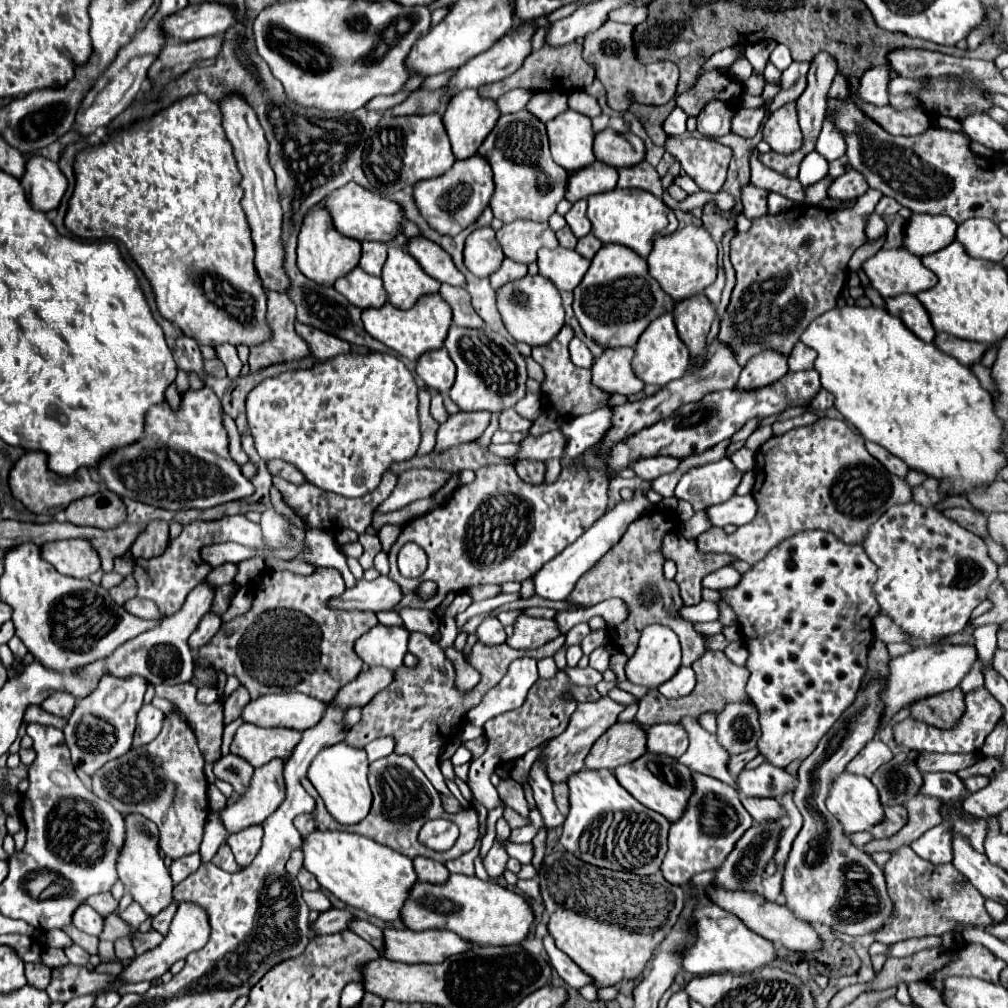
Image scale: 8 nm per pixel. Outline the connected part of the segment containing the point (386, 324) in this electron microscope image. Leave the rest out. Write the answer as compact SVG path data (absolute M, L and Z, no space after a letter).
M439 294L423 296L413 308L399 310L393 304L385 304L381 308L367 308L363 310L363 324L365 330L383 342L387 348L395 350L399 356L409 360L419 360L425 352L439 350L443 346L443 340L447 338L449 326L451 326L451 308L447 308L447 302Z

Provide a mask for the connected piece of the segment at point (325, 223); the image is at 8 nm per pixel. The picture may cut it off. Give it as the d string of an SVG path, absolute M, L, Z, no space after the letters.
M317 206L307 214L307 218L303 220L303 226L299 232L299 244L297 244L297 266L307 278L323 286L333 286L337 278L347 276L353 268L357 268L359 258L361 258L361 244L357 240L341 236L333 228L329 214L323 212L321 206Z

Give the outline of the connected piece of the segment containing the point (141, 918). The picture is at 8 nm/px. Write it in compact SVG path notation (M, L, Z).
M131 902L131 904L129 904L129 908L121 914L121 918L123 918L123 920L127 920L127 922L133 926L133 932L135 932L135 930L139 928L139 924L147 920L147 912L143 912L141 904Z

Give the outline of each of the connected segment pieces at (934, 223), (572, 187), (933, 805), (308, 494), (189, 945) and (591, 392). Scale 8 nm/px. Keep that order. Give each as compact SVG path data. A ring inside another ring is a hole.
M913 214L905 226L903 246L915 256L923 258L931 252L939 252L955 240L957 224L947 216Z
M597 160L597 164L581 168L579 172L569 176L565 198L569 202L577 202L577 200L589 198L593 194L601 194L601 192L613 190L617 186L617 178L619 176L617 176L617 170L613 166L601 164Z
M929 796L911 798L905 806L909 812L907 824L895 836L889 836L883 840L871 840L869 844L865 844L863 850L867 854L873 854L873 852L895 852L901 846L909 846L927 830L931 830L935 824L939 824L939 820L943 820L939 814L939 806L941 806L941 800L937 798L929 798Z
M389 470L383 474L381 478L381 484L369 492L367 496L359 496L359 498L343 498L343 496L335 496L333 492L323 492L319 488L315 488L313 484L305 482L303 486L295 486L295 484L289 484L287 480L275 476L273 478L273 486L281 492L283 500L291 506L291 510L301 518L305 520L307 528L321 528L321 530L341 530L341 528L351 528L355 530L357 534L363 534L365 528L371 524L371 518L373 518L373 510L391 494L391 490L395 488L397 484L397 476Z
M181 902L181 904L179 904L179 910L177 910L177 914L175 914L175 918L173 918L173 922L171 922L169 934L165 936L165 940L163 940L155 950L149 950L149 952L145 952L145 954L141 954L141 956L135 956L135 958L129 962L129 966L117 976L115 988L105 988L103 992L95 992L93 996L97 998L97 996L107 994L107 992L117 992L117 990L119 990L121 986L125 986L125 984L133 984L133 982L141 982L141 980L149 980L149 982L151 982L151 980L163 976L163 974L171 968L173 962L177 962L177 960L185 958L187 954L191 954L191 952L203 948L203 946L207 944L207 940L209 940L209 932L211 932L211 930L209 930L209 920L207 920L205 910L203 910L201 906L197 906L197 904Z
M563 326L561 332L555 336L555 340L551 340L551 344L541 346L541 348L533 348L533 354L531 354L533 360L537 364L541 364L543 372L545 372L545 380L541 384L541 396L545 398L547 406L563 418L567 418L567 416L577 418L577 416L583 416L587 412L607 408L609 400L611 400L611 394L593 386L591 370L575 368L575 364L571 364L571 358L567 352L567 344L571 342L571 338L573 338L573 330L569 326Z

